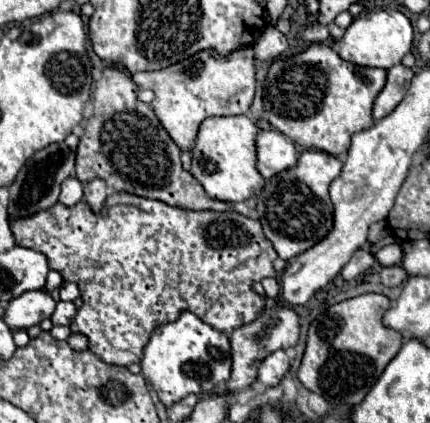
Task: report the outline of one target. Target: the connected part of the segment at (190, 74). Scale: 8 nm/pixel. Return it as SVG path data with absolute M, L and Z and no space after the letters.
M239 48L227 58L215 56L213 52L199 52L191 60L173 64L157 72L135 72L131 80L147 90L155 92L153 110L173 142L183 150L195 148L199 126L211 116L233 116L245 114L255 96L255 58L253 48Z

